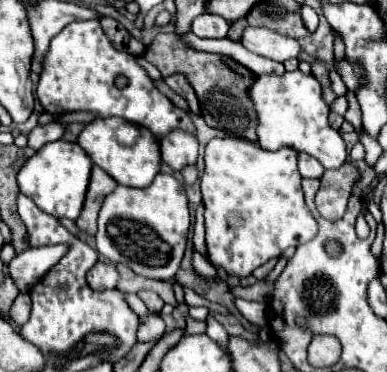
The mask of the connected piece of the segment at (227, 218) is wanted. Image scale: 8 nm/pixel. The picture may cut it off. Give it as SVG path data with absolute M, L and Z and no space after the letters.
M231 135L214 138L207 144L200 189L202 199L205 200L205 246L211 266L223 268L227 274L233 276L251 276L255 268L271 258L279 258L289 246L299 246L315 238L317 222L303 202L297 154L299 152L291 148L267 152L259 144Z

